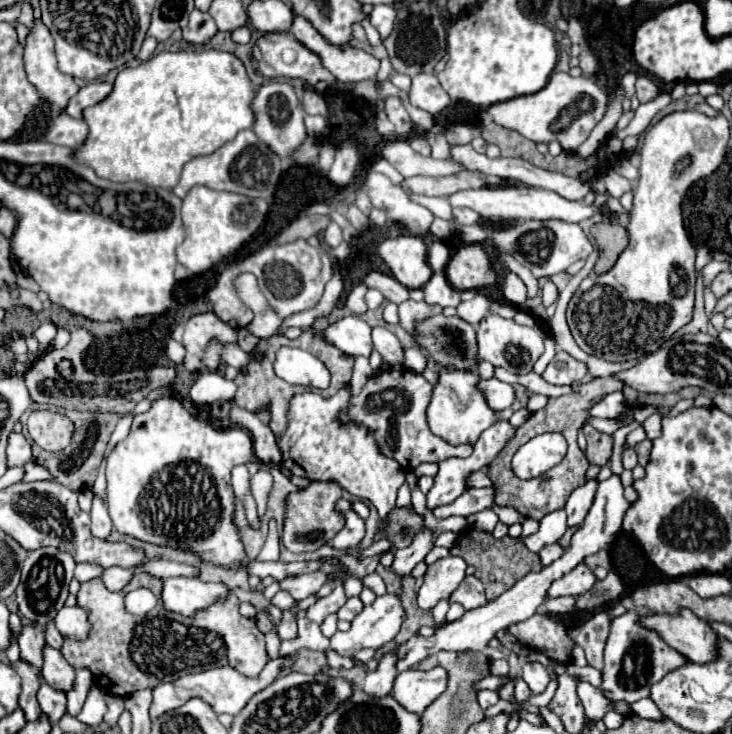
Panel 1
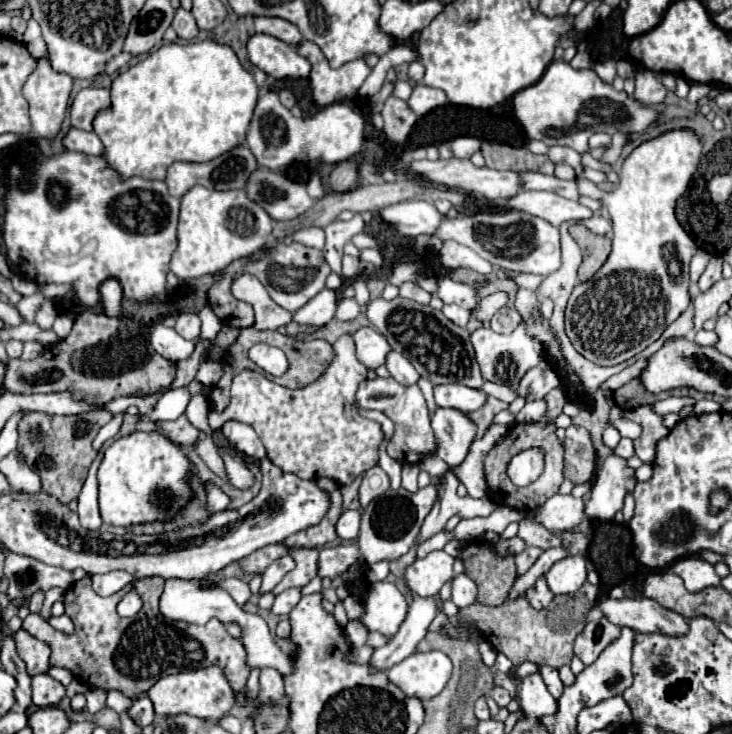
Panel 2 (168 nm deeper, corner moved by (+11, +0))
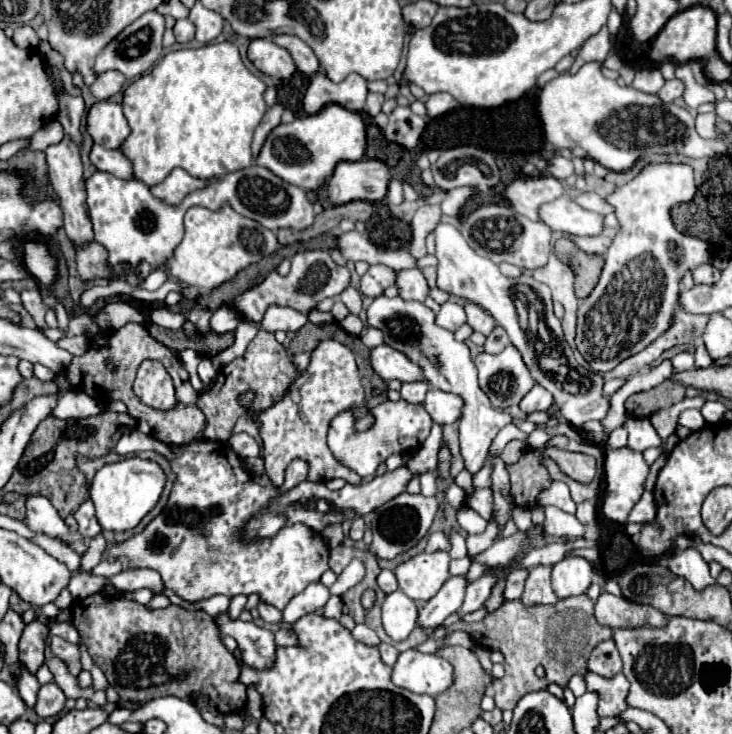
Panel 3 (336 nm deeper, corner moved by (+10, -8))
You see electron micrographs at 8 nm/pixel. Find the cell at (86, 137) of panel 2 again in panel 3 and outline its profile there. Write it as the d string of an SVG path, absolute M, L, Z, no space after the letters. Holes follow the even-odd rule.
M93 144L89 152L89 160L97 170L121 176L121 178L133 178L133 170L129 168L129 160L119 150L107 150L99 144Z

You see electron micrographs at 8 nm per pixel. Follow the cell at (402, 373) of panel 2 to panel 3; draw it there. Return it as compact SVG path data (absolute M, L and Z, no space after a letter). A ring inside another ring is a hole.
M417 380L417 382L403 382L401 384L401 398L407 400L407 402L413 402L413 404L421 404L425 400L425 394L429 390L429 384L423 382L423 380Z

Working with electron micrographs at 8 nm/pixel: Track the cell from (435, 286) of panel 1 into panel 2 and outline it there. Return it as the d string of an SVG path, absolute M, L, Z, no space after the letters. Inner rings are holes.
M440 278L438 282L438 290L436 294L444 304L458 304L462 308L468 308L468 310L474 310L478 306L478 296L476 292L468 286L468 284L462 284L462 282L454 282L452 278Z

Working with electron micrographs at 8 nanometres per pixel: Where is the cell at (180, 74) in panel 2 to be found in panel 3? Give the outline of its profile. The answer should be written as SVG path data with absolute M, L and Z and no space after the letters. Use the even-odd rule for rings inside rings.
M231 42L169 52L151 72L125 88L121 104L131 134L119 150L129 158L135 178L147 186L163 182L173 168L183 168L197 178L249 168L253 132L267 110L261 92L265 82L245 68Z

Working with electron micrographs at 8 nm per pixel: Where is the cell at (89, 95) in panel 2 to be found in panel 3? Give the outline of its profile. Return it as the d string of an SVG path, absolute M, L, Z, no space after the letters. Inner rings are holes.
M109 100L93 104L87 114L87 134L95 144L101 144L105 148L119 148L121 140L129 136L129 126L123 116L121 104Z

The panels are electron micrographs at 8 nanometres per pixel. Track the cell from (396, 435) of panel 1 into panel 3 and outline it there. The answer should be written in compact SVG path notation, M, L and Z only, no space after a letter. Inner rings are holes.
M385 400L369 410L373 416L373 426L367 431L355 431L355 410L343 410L331 422L327 444L331 452L349 468L353 468L362 478L374 476L375 470L392 454L413 454L417 452L429 436L431 416L421 404L411 404L405 400Z

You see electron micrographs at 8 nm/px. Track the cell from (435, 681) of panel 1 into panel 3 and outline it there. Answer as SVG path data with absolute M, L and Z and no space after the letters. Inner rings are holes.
M405 650L393 666L393 684L435 698L453 684L453 666L437 654Z

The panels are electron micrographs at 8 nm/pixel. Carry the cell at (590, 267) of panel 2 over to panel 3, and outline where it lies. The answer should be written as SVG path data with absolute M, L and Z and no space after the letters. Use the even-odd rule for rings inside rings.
M559 238L555 244L555 252L561 260L565 260L573 272L575 272L575 294L577 298L589 296L589 292L595 288L601 268L603 268L603 256L587 254L575 246L569 238Z

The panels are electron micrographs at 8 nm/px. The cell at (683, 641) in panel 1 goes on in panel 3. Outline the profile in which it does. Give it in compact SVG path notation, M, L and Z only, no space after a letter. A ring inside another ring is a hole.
M603 592L595 604L595 618L601 626L619 628L643 628L645 624L653 628L667 626L667 616L647 604L629 602L623 596L613 596Z

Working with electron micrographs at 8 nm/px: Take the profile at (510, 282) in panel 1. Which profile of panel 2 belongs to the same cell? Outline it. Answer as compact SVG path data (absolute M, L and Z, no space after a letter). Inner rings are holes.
M496 292L496 294L490 294L486 298L482 298L478 310L476 310L476 320L478 322L488 322L492 318L492 314L502 308L504 304L508 302L508 296L504 292Z

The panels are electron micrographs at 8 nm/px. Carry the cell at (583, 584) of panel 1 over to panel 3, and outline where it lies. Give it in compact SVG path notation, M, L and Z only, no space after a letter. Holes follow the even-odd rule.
M577 556L563 558L561 562L553 566L553 572L551 572L553 592L559 598L585 594L591 585L593 576L594 568L585 558L577 558Z

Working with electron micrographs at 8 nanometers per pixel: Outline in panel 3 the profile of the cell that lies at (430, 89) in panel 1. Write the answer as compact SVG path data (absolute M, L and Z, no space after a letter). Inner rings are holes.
M443 92L441 94L431 94L425 100L425 108L427 108L429 118L437 118L437 116L449 112L449 110L455 110L457 106L459 106L457 100L449 94L443 94Z

